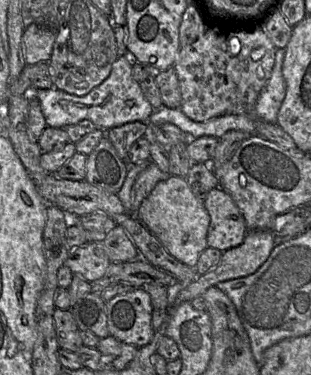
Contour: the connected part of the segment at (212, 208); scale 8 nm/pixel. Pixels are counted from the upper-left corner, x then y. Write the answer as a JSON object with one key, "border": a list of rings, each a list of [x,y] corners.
{"border":[[[219,186],[212,189],[203,202],[211,219],[207,247],[224,252],[241,245],[249,230],[230,194]]]}

